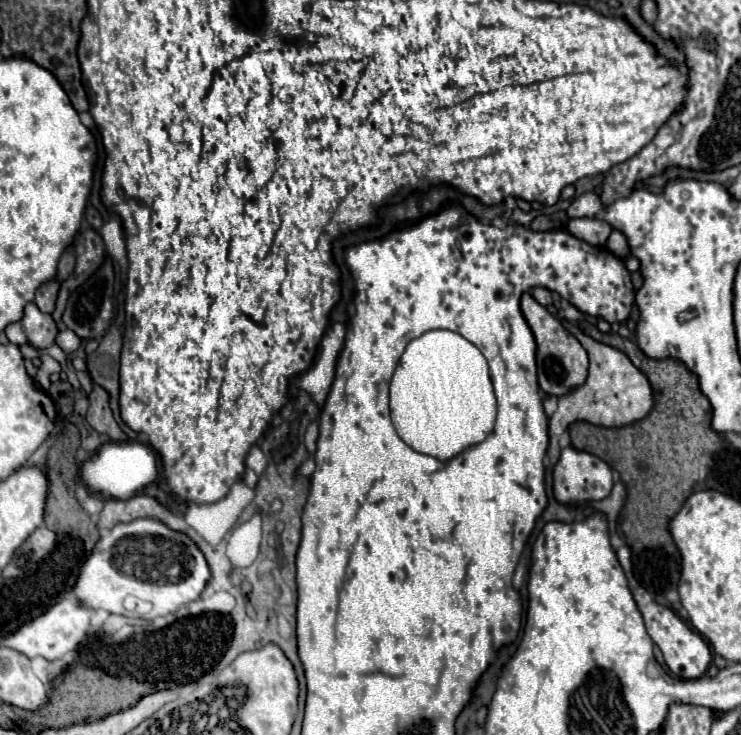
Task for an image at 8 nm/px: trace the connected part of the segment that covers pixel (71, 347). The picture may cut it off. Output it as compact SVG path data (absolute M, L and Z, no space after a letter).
M65 328L58 332L56 343L67 355L70 355L80 347L82 340L72 330Z

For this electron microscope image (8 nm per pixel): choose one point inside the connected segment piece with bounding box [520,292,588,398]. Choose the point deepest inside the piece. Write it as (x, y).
(562, 363)

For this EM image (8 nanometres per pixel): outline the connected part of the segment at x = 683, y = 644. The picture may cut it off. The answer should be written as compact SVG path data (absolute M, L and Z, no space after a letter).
M628 546L618 548L618 550L616 550L616 556L618 556L618 562L620 562L620 566L622 566L626 578L628 578L628 588L630 588L630 592L632 592L632 596L634 596L634 602L636 602L636 606L638 606L642 618L644 618L646 632L648 632L648 636L654 640L654 644L662 650L664 662L666 662L666 666L670 668L670 672L672 672L674 676L684 678L684 680L700 678L700 676L706 672L706 668L708 668L708 664L710 664L710 660L712 660L710 648L708 648L708 644L704 642L704 638L702 638L698 632L694 632L690 626L686 626L672 610L668 610L666 606L656 604L656 602L652 600L652 596L634 580L634 576L632 576L632 562L630 562L630 548L628 548Z

